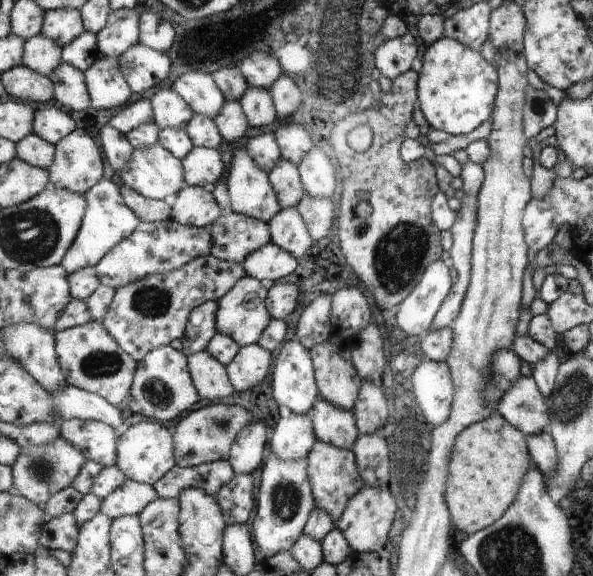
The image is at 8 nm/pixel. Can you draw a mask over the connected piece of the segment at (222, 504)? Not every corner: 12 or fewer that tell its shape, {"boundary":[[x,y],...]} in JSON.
{"boundary":[[235,474],[214,496],[228,524],[254,509],[252,476]]}

